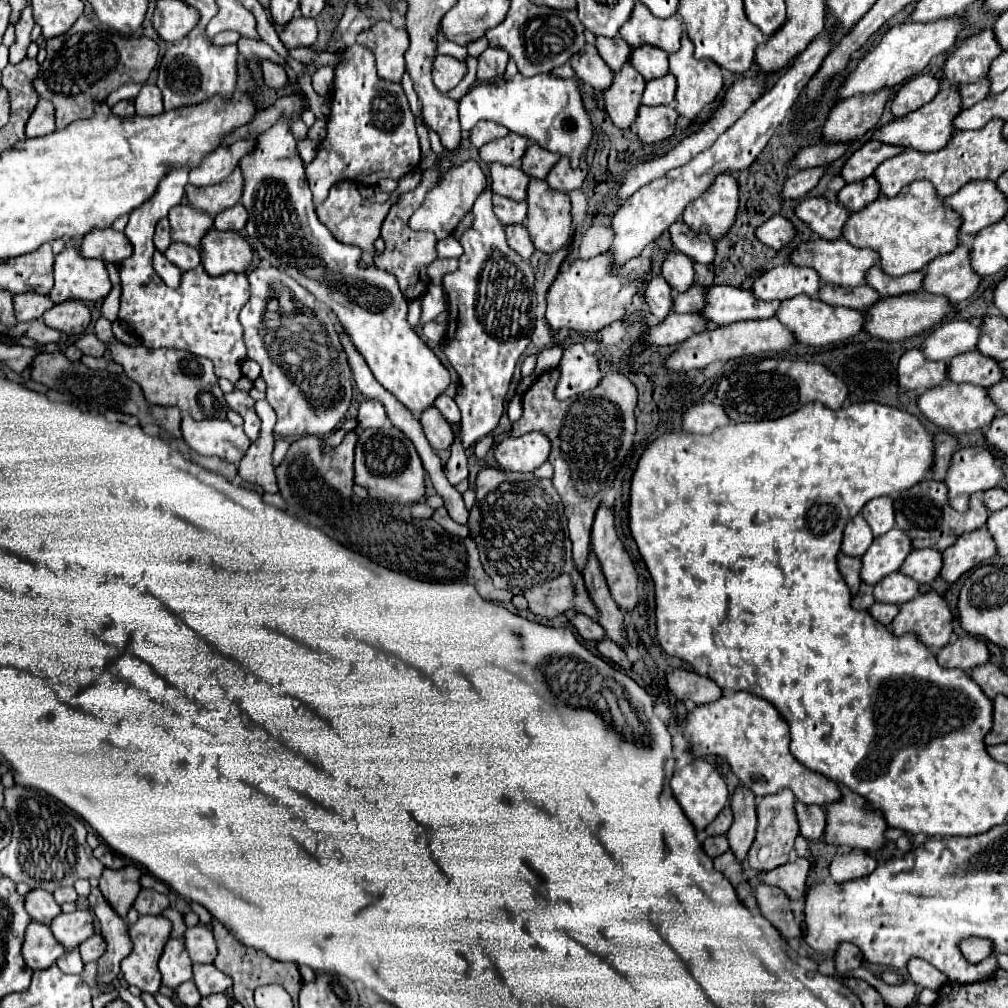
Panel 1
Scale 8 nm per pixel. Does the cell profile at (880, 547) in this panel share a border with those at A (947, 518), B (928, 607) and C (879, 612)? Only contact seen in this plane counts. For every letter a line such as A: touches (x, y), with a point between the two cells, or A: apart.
A: touches (906, 535)
B: apart
C: apart

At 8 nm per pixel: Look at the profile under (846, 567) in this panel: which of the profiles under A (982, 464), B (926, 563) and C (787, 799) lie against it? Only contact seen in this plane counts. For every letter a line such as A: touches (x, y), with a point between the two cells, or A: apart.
A: apart
B: apart
C: apart

